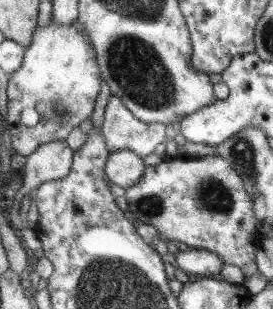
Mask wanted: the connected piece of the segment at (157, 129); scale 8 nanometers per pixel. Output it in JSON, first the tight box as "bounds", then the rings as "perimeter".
{"bounds":[100,96,164,158],"perimeter":[[[108,96],[100,129],[107,152],[123,149],[145,158],[153,153],[157,144],[164,143],[164,130],[164,124],[145,124],[137,120],[117,96]]]}

